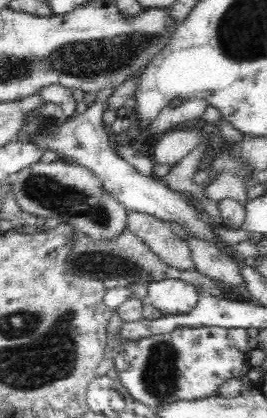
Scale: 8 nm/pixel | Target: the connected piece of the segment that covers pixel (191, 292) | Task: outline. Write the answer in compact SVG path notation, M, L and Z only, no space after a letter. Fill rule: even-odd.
M169 278L149 283L147 301L159 309L163 316L178 316L191 313L200 294L196 285Z

